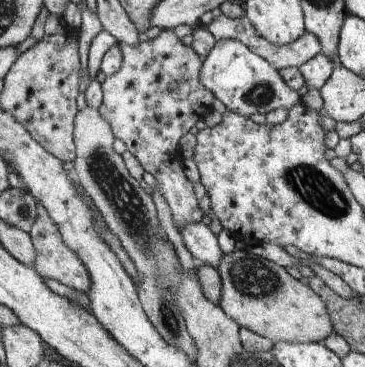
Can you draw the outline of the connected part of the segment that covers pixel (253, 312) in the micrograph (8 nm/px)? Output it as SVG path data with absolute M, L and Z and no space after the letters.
M235 249L221 257L216 269L222 280L222 293L217 304L240 327L248 328L274 343L319 343L333 332L328 310L321 297L309 285L291 277L285 267L247 249Z

